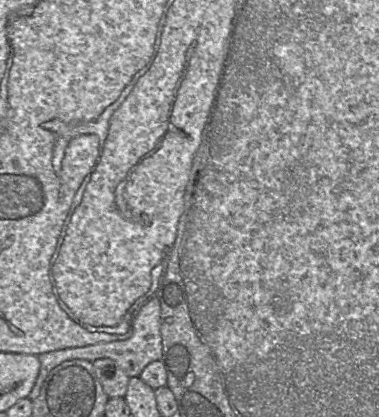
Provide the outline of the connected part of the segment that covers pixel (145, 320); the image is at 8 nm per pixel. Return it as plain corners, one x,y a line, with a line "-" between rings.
157,297
150,298
138,310
132,325
130,336
125,340
103,342
81,347
65,348
37,355
40,370
28,398
34,400
40,393
42,384
50,371
67,360
85,359
95,361
110,358
121,367
129,377
139,377
143,369
151,362
162,359
162,339
160,334
160,303

